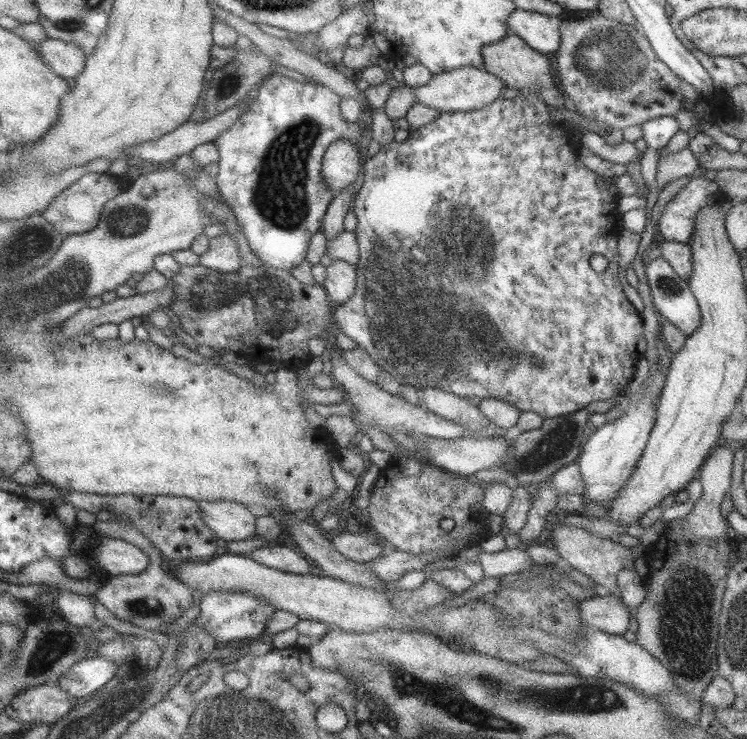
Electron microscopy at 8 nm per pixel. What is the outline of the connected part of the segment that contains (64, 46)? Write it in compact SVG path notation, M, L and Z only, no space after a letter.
M45 38L33 49L41 55L41 61L61 78L75 78L84 67L85 53L75 43Z

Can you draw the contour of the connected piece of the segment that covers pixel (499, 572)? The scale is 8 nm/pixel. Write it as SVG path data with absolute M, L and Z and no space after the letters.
M515 547L498 551L481 551L477 554L477 560L482 568L484 577L505 577L507 574L529 570L533 563L524 551L524 548Z

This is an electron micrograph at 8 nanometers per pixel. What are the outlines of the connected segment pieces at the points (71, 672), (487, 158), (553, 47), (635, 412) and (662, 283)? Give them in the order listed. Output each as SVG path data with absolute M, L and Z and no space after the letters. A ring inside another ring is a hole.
M94 656L78 661L63 672L56 681L57 687L67 691L71 697L83 701L115 676L118 664L103 656Z
M517 91L517 96L511 100L500 97L478 110L441 113L430 124L411 131L409 139L404 142L390 141L387 145L381 146L374 156L365 157L365 163L361 167L363 169L361 188L353 196L350 209L356 218L353 232L359 250L356 287L349 300L335 304L331 310L336 331L355 341L381 370L388 372L400 385L408 385L421 391L433 386L459 397L475 397L477 400L489 397L503 400L517 410L531 411L543 418L569 414L586 407L589 402L609 400L622 392L635 371L637 359L644 356L646 348L640 313L623 294L617 277L619 272L617 242L620 234L618 220L622 214L617 211L618 201L615 201L613 195L608 192L609 184L603 182L602 178L595 172L589 171L589 168L578 160L576 145L580 143L572 138L572 134L565 130L564 126L564 123L551 121L549 107L538 98L538 93ZM593 254L599 254L607 259L608 263L603 272L591 270L589 258ZM463 256L467 260L465 266L461 262Z
M516 8L505 18L507 30L527 43L529 48L547 54L556 52L559 46L559 24L557 16L547 16Z
M653 374L649 384L644 386L644 392L637 401L627 403L627 408L621 417L613 421L605 422L587 438L580 449L578 458L575 460L579 467L581 483L583 483L583 500L591 499L593 503L607 508L609 499L621 490L629 475L637 466L639 457L643 453L649 433L656 419L655 403L657 395L661 393L664 386L664 375Z
M663 257L651 260L644 274L659 320L669 321L686 336L693 334L701 322L701 313L689 283L677 276Z

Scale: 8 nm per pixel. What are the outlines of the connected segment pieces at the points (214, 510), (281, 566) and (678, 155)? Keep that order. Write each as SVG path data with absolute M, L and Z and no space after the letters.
M199 500L199 513L205 527L227 542L255 536L255 518L243 504L229 500Z
M288 544L283 546L259 547L247 554L251 560L281 572L290 572L297 575L309 573L308 559L294 547Z
M687 147L658 159L655 181L657 181L657 188L661 191L671 181L693 175L699 167L699 162Z

